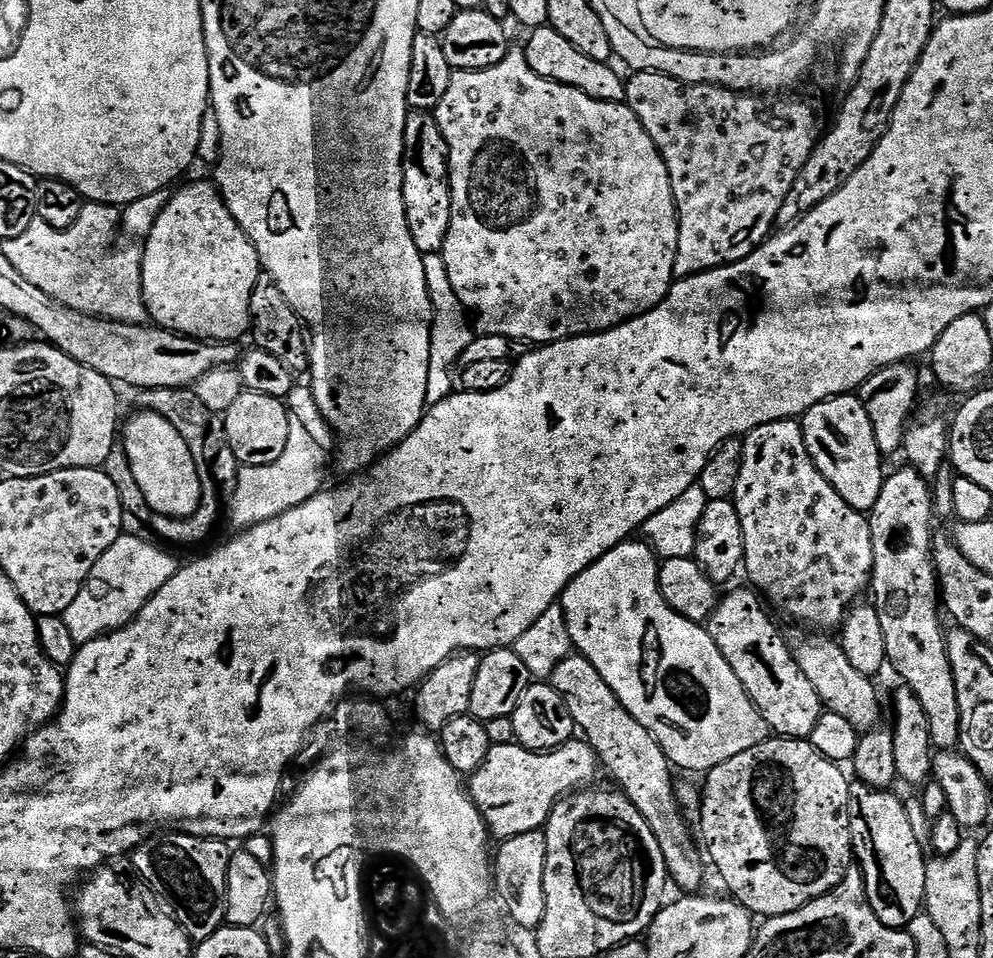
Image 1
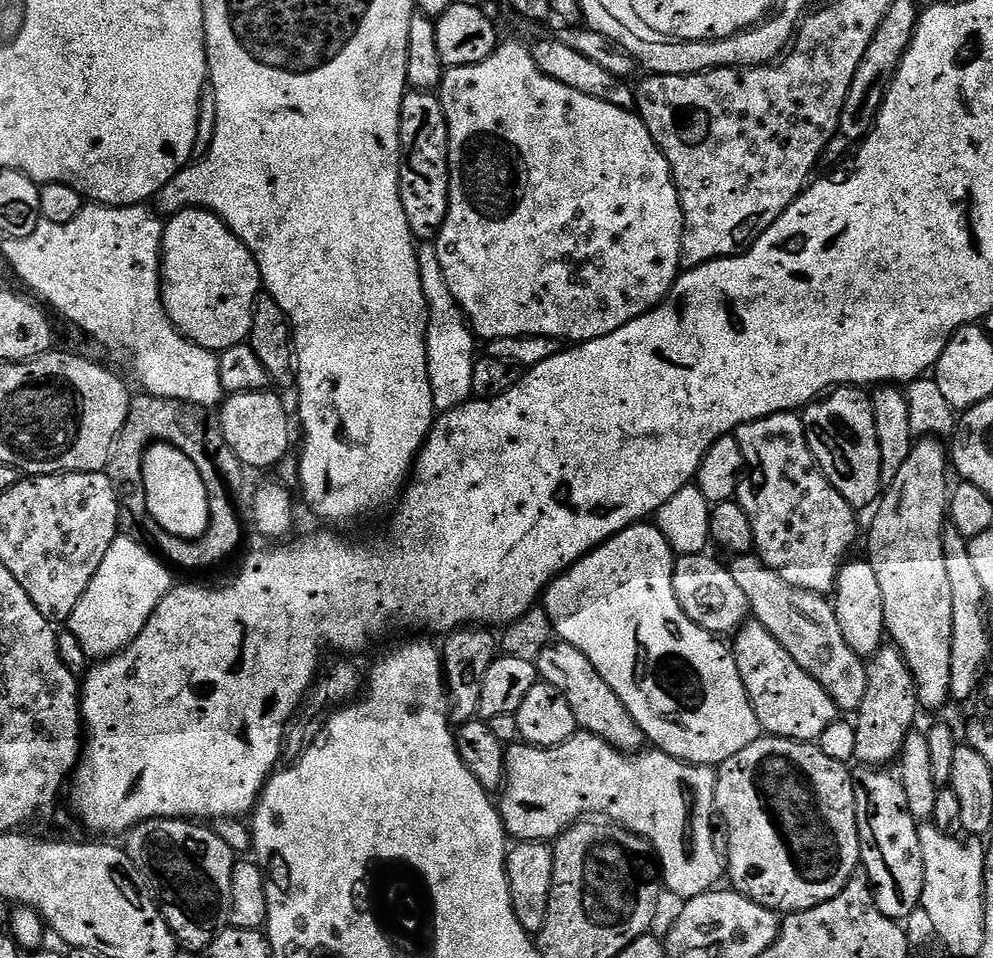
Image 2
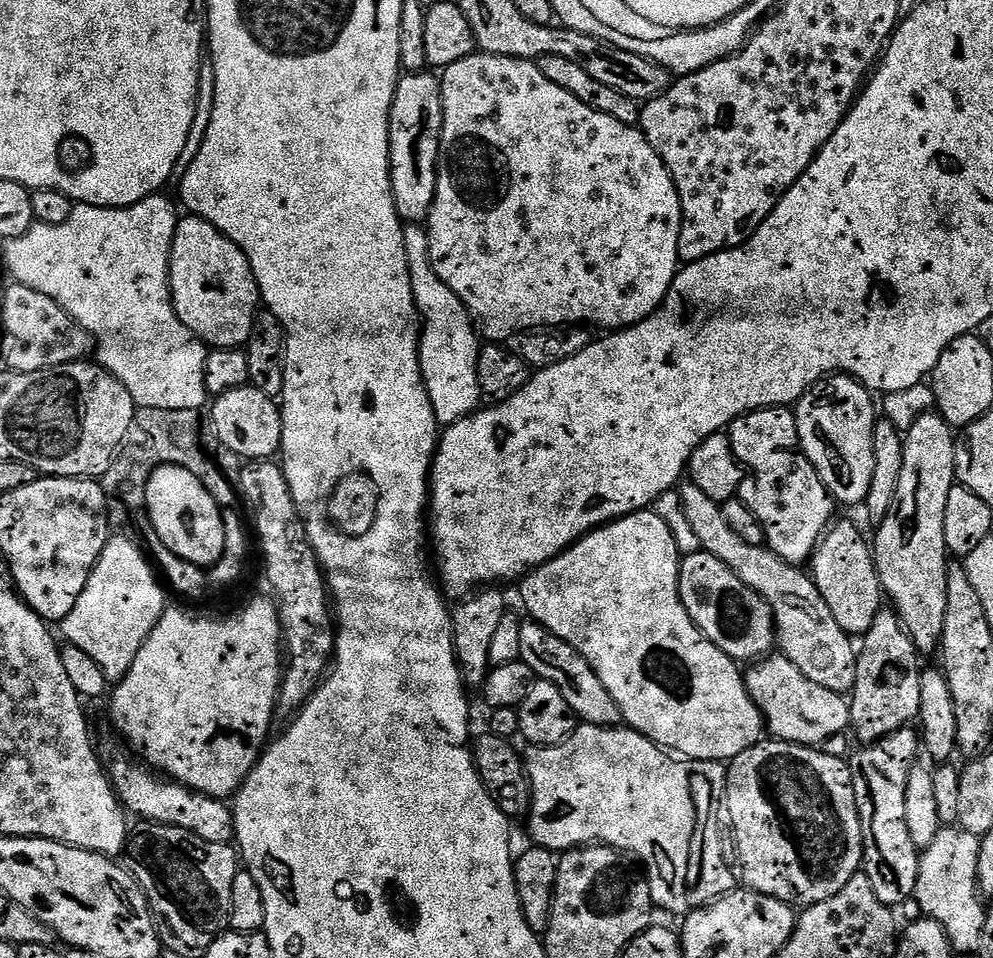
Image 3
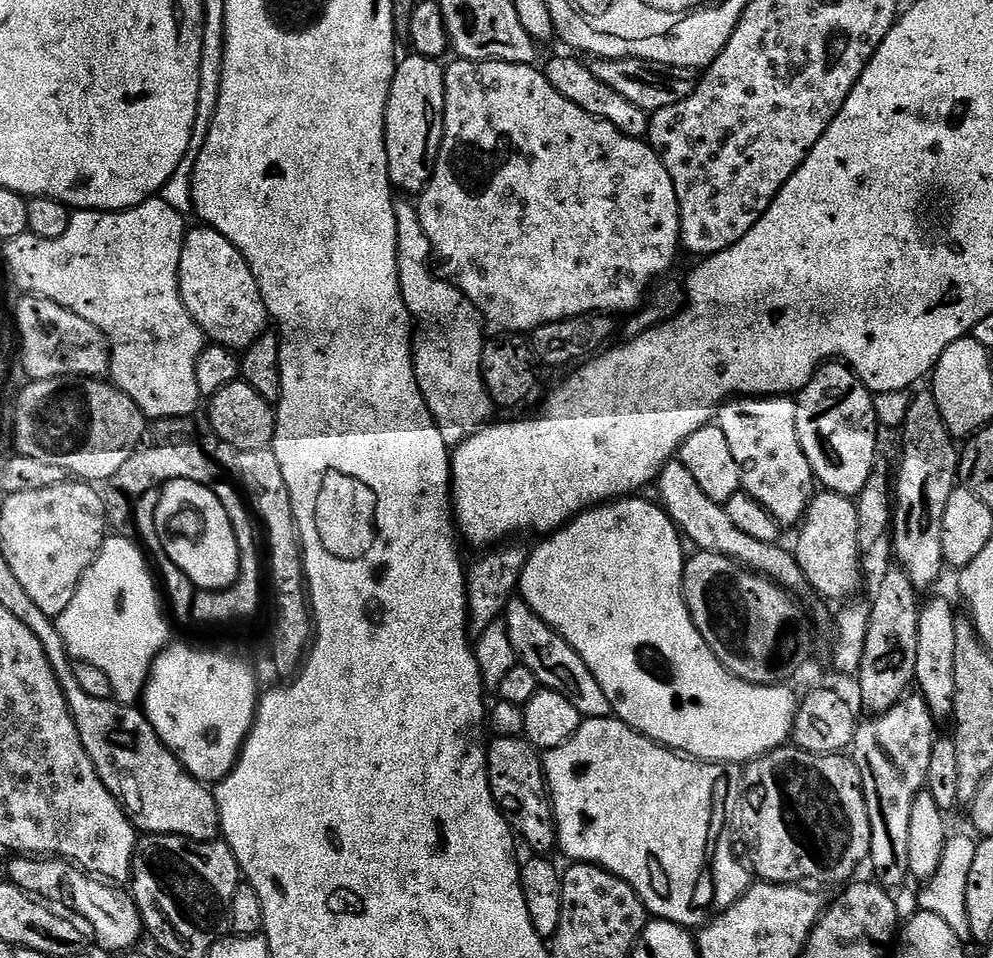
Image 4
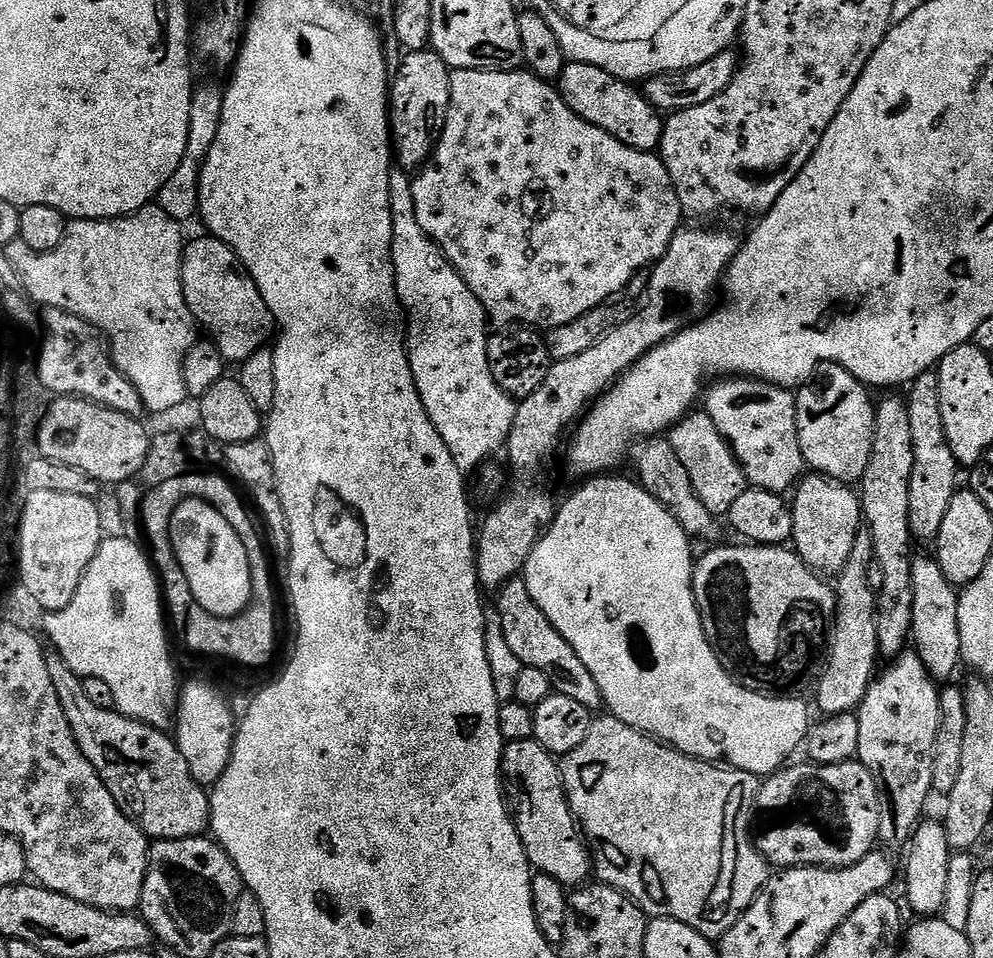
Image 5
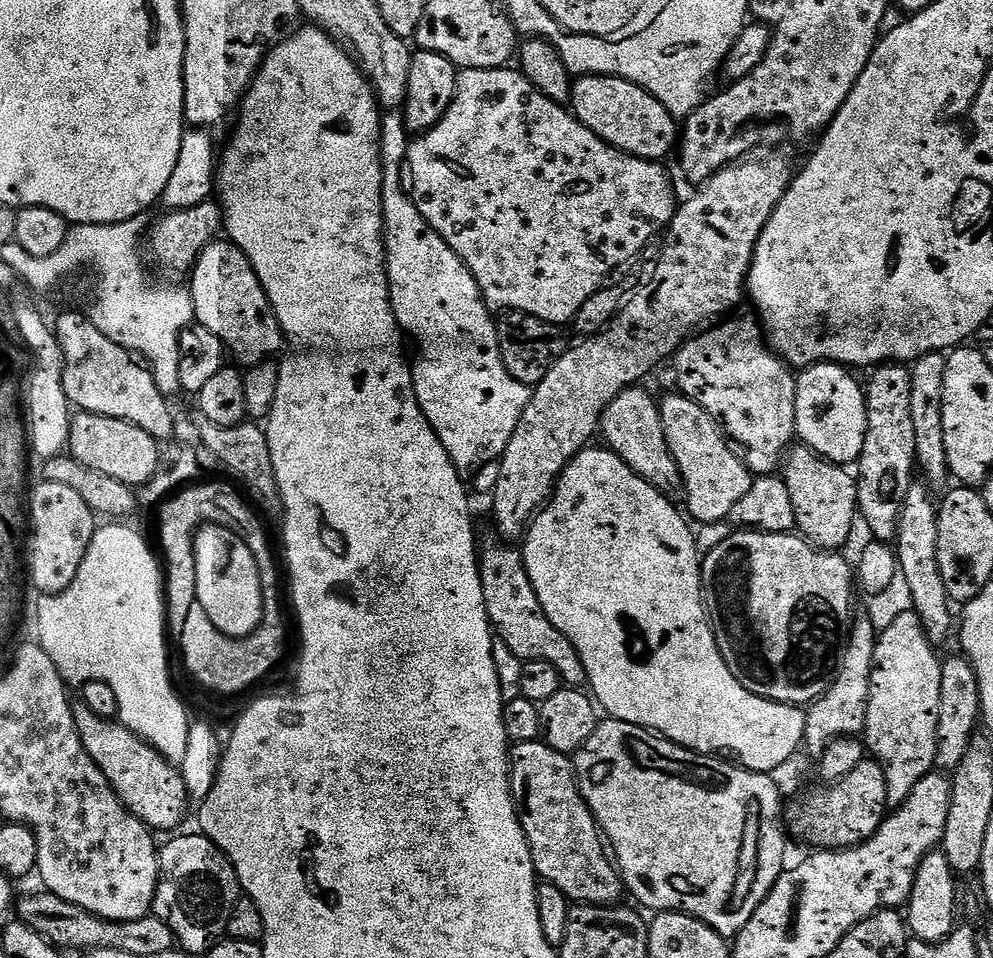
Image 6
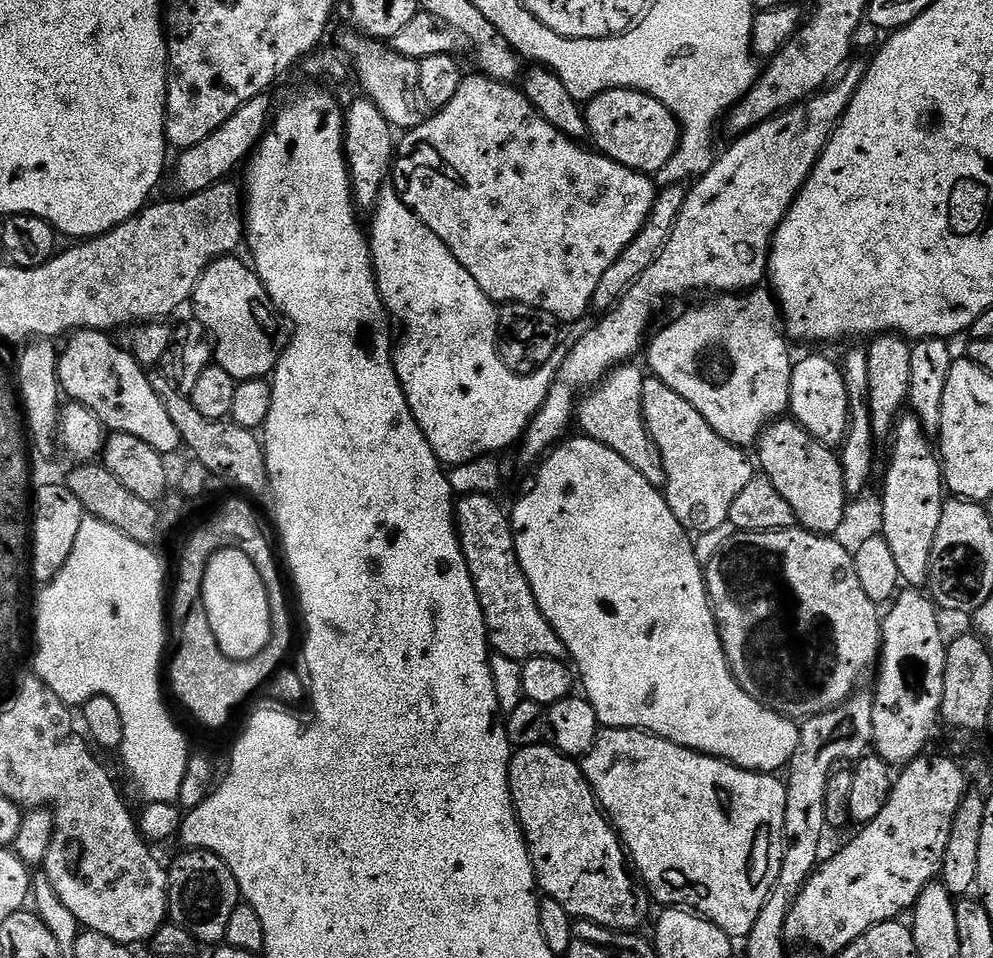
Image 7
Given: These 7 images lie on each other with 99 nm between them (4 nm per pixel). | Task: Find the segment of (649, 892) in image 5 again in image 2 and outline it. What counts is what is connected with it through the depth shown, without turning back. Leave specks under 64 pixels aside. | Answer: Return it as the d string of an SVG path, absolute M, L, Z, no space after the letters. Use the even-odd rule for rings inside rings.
M578 730L566 742L562 742L553 748L535 748L533 744L517 742L505 751L504 754L504 783L502 791L498 796L498 807L500 816L504 820L505 833L513 841L523 842L526 840L539 840L541 842L555 841L567 828L571 828L581 818L588 818L591 812L601 812L601 817L607 818L611 823L620 825L621 828L627 828L635 836L641 836L652 845L652 851L658 857L658 863L662 873L662 884L665 889L668 888L674 895L680 896L681 901L692 900L695 896L701 896L704 892L713 891L716 884L725 875L726 868L722 863L722 852L716 849L716 840L712 837L712 816L714 820L714 805L716 803L716 772L711 767L703 764L685 764L683 760L675 760L672 756L667 756L659 750L641 750L635 754L628 755L619 752L614 746L610 746L602 738L594 734Z

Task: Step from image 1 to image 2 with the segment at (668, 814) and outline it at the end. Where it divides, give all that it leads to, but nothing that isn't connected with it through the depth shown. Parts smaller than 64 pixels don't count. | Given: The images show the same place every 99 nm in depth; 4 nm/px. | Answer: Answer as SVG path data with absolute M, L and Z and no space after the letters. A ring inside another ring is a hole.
M549 642L548 645L536 655L536 671L543 683L554 686L570 702L570 710L574 710L577 729L594 734L602 738L610 746L614 746L619 752L635 754L645 747L644 732L634 722L630 710L622 706L622 698L606 686L602 674L590 666L590 658L582 654L574 646L563 642Z

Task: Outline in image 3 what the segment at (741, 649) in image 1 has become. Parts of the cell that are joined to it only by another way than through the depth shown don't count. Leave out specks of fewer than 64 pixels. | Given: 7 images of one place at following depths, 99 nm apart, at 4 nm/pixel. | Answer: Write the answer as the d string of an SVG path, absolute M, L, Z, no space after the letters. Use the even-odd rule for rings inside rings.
M769 654L749 668L752 669L744 672L744 684L764 718L767 731L775 739L820 746L823 740L849 731L852 723L849 701L841 693L826 690L826 686L818 686L818 682L810 682L810 678L806 678L806 674L802 674L802 670L784 655Z

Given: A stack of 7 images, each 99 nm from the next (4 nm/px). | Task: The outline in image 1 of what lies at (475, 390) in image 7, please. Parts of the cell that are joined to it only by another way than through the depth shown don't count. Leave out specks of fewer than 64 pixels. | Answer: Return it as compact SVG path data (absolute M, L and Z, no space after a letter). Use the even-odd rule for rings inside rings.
M443 252L424 253L426 266L426 290L430 290L432 303L432 329L430 330L430 378L426 382L426 405L442 402L454 391L454 373L463 361L464 352L474 339L474 324L467 308L462 306L454 286L450 286L450 274L446 274Z

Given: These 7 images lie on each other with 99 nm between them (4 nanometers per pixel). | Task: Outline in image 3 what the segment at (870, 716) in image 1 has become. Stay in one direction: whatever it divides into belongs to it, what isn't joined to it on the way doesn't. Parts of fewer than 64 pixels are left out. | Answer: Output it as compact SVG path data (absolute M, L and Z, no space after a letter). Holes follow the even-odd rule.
M681 483L678 491L682 510L686 510L686 518L694 529L701 549L714 554L718 562L734 570L740 581L750 586L750 590L754 590L770 606L776 623L776 642L782 655L794 662L794 666L798 666L798 670L802 670L810 682L818 682L818 686L826 686L826 690L851 693L854 678L858 674L857 645L853 637L847 636L842 626L834 622L834 614L830 614L830 606L826 606L811 575L803 567L778 558L778 554L771 552L767 546L749 546L743 538L738 538L738 534L734 534L726 523L720 505L703 490L698 490L696 484Z

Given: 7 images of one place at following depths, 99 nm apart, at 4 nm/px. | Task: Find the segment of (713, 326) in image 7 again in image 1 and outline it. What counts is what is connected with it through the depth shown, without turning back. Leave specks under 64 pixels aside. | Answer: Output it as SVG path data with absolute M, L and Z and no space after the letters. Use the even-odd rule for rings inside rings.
M799 419L758 426L743 437L743 442L742 474L738 474L734 503L738 518L742 518L743 571L748 572L747 583L762 594L773 609L776 607L800 624L809 624L812 627L809 629L839 629L848 609L863 597L860 596L863 592L869 591L872 583L874 538L870 534L869 517L854 510L818 470L810 458L810 450L806 450Z

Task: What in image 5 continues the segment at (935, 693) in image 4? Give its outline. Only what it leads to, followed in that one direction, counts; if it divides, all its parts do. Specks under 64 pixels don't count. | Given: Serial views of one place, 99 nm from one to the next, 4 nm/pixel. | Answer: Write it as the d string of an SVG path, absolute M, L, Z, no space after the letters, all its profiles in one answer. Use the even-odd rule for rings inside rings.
M917 555L912 561L912 589L914 590L914 606L912 607L912 635L910 637L911 647L916 656L922 658L922 666L932 675L937 682L948 682L956 672L956 667L961 667L962 638L958 634L958 595L957 585L952 584L942 574L942 566L931 555Z

